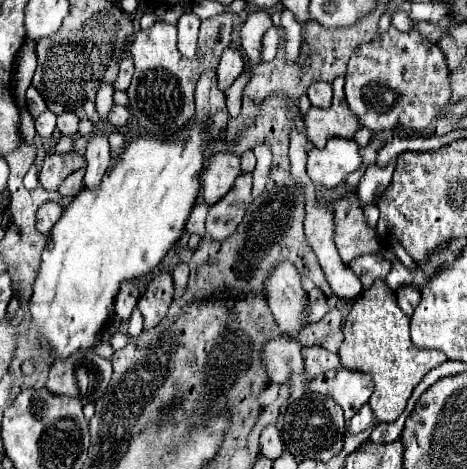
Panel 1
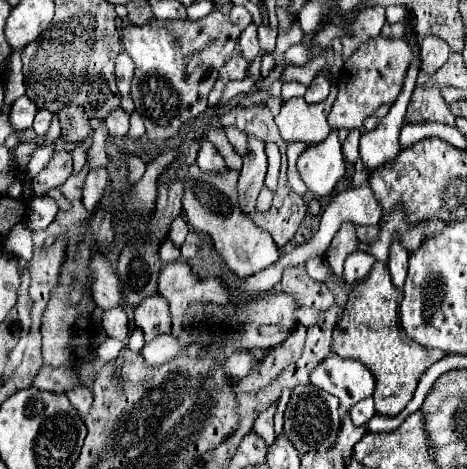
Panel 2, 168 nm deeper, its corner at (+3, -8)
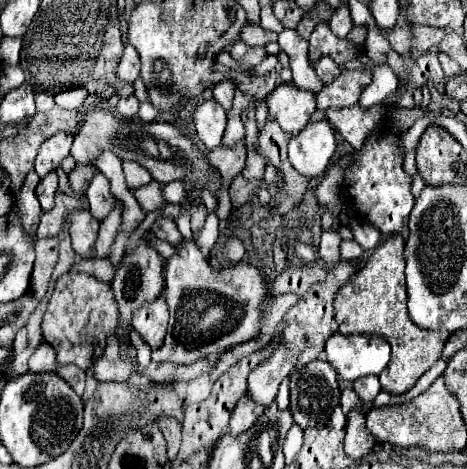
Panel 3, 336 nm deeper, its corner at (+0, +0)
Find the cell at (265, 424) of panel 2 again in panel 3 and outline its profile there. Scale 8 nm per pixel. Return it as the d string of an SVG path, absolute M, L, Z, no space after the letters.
M276 354L264 364L260 364L258 368L254 368L248 376L248 394L252 396L252 400L268 408L268 404L276 400L280 382L292 372L292 368L294 368L294 362L280 360L280 356Z

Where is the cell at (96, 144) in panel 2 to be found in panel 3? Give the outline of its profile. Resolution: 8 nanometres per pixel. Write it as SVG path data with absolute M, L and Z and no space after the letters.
M110 150L100 152L98 158L94 160L94 166L110 180L112 192L118 192L120 188L126 188L126 180L124 180L124 174L122 174L122 162L114 152L110 152Z

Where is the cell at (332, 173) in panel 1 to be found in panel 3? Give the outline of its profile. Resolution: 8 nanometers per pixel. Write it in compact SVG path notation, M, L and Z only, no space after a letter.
M328 120L308 124L300 134L290 138L288 158L290 164L304 176L322 176L336 156L336 134Z

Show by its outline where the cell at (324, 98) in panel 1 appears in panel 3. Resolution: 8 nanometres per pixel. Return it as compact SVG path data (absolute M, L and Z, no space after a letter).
M322 56L322 58L314 64L314 70L316 70L316 74L320 76L320 80L322 80L324 84L330 84L336 76L340 76L340 68L338 68L338 64L336 64L330 56Z

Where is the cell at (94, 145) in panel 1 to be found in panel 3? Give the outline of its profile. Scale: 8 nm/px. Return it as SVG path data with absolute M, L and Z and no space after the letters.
M102 172L94 174L94 178L86 190L86 198L90 202L90 214L102 222L114 204L114 196L110 194L110 182Z

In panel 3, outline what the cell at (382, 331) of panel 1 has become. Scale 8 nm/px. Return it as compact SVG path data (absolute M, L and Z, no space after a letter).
M390 236L382 242L374 254L368 258L366 266L346 282L334 300L334 312L338 330L342 334L378 334L392 346L392 358L384 372L378 376L384 392L404 394L416 380L440 358L440 352L448 340L446 330L422 330L418 328L406 310L406 282L404 282L404 240L400 236Z

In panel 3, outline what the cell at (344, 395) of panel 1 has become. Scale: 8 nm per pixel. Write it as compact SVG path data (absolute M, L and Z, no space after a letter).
M336 332L326 342L324 358L332 364L342 380L356 382L364 376L380 376L380 372L388 366L390 346L382 336L344 336Z

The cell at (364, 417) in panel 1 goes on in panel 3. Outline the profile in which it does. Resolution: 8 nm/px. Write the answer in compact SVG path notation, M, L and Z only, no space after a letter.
M366 376L366 378L354 382L354 392L358 394L360 400L364 400L366 406L372 404L372 400L378 396L380 390L382 390L382 388L380 388L380 384L378 384L378 376Z

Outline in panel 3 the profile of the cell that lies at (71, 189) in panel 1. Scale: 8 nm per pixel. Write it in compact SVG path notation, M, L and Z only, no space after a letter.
M82 164L82 166L76 166L70 174L68 174L68 180L70 180L70 186L76 194L84 194L92 176L96 174L96 168L92 164Z

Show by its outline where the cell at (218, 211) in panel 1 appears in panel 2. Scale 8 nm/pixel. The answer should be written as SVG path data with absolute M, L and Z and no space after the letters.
M247 134L247 154L243 158L243 170L239 174L239 204L245 214L251 214L255 208L255 200L263 188L263 180L267 174L267 156L265 142Z

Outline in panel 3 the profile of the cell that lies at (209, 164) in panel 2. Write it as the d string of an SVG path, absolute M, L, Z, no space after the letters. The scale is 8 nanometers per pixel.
M202 102L194 112L194 124L202 144L208 150L222 146L222 136L226 130L226 112L224 108L220 108L218 102Z

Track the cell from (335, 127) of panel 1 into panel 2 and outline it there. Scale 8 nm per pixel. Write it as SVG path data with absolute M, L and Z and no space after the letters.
M333 86L329 98L317 104L307 104L305 98L283 100L281 112L275 118L281 138L285 142L305 142L305 144L321 142L331 132L327 114L329 108L333 106L335 96L337 88Z

